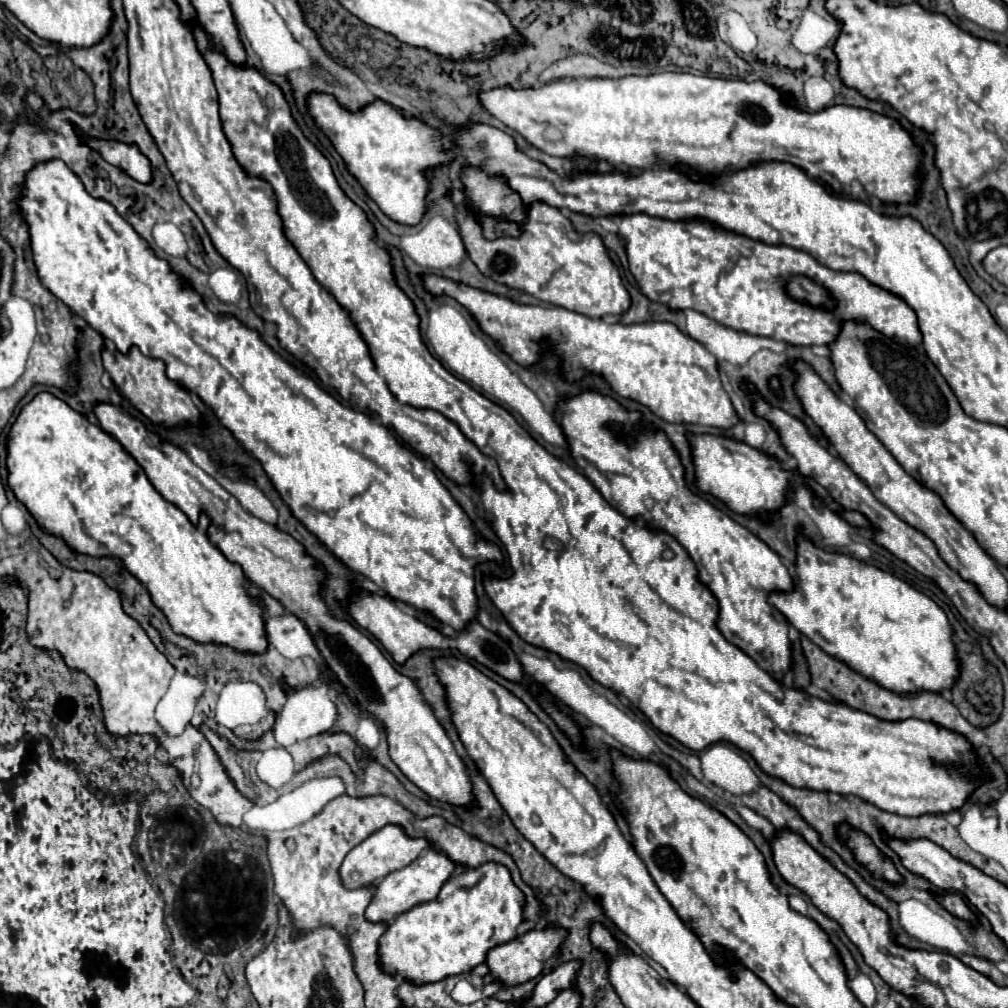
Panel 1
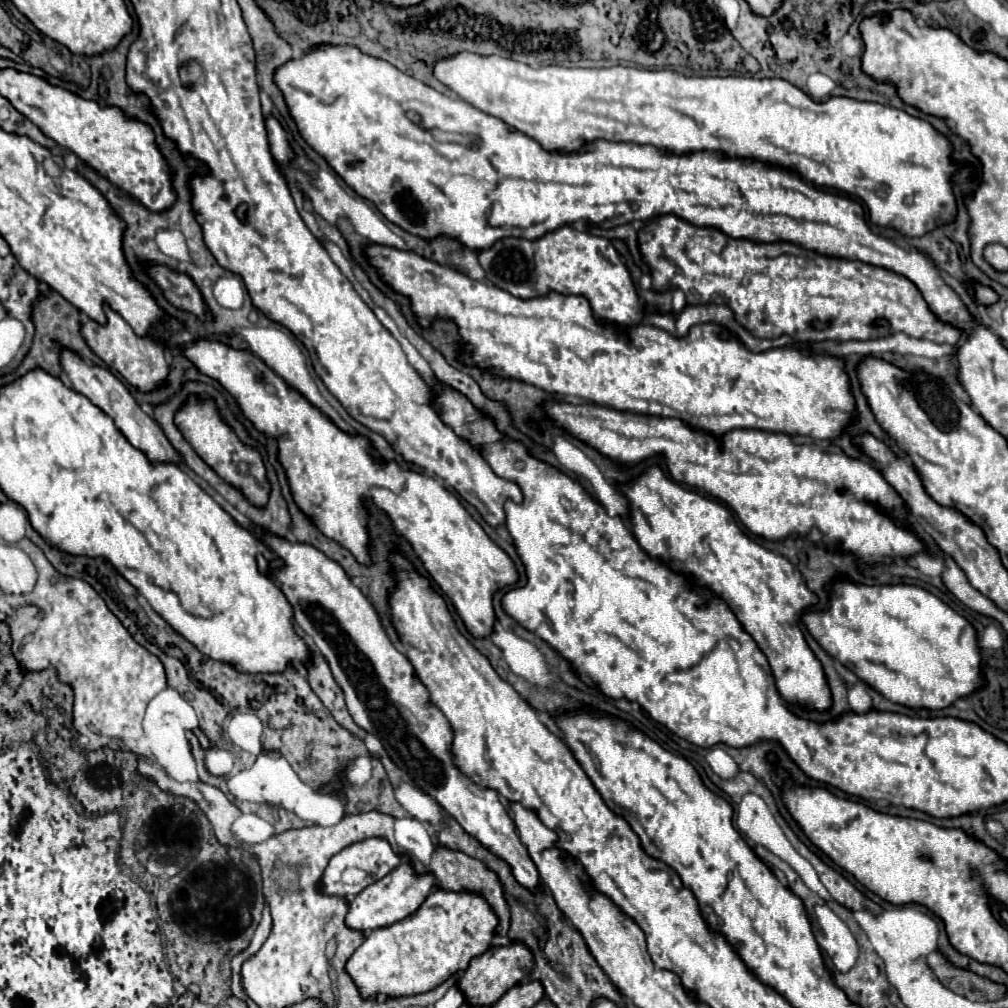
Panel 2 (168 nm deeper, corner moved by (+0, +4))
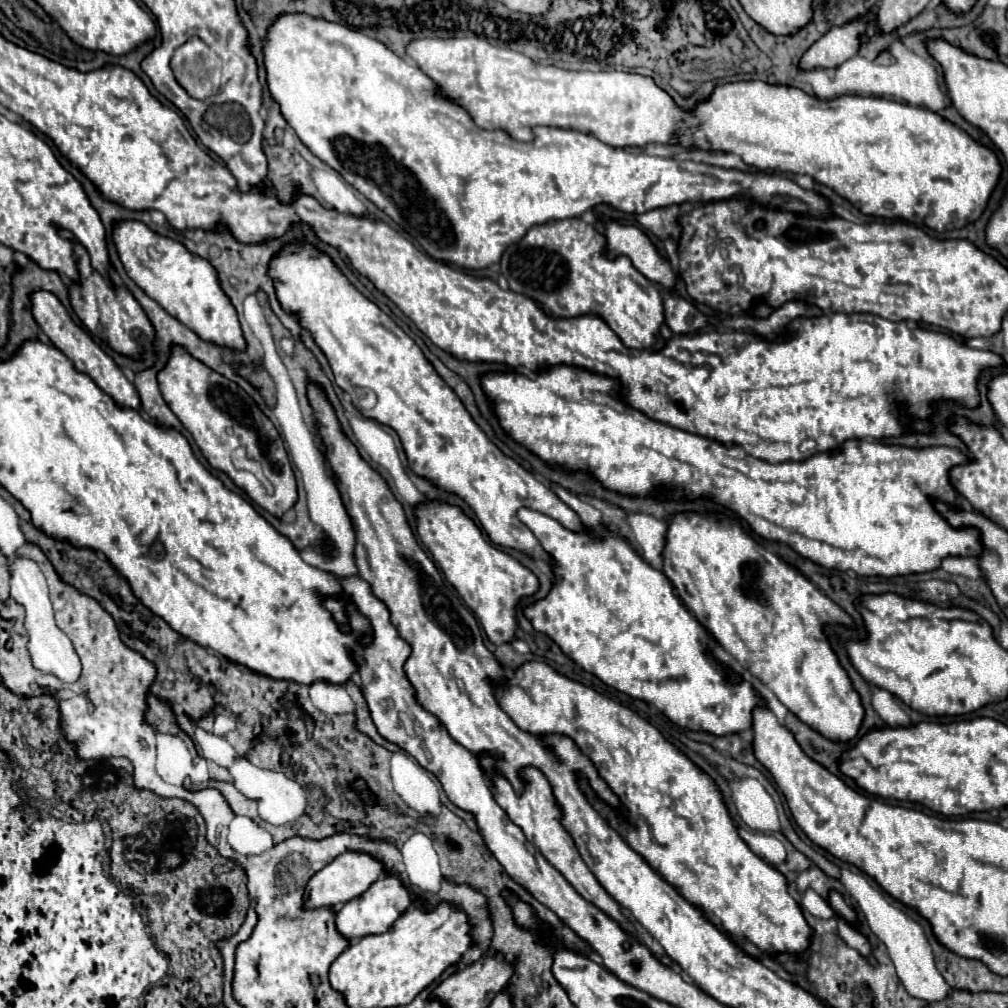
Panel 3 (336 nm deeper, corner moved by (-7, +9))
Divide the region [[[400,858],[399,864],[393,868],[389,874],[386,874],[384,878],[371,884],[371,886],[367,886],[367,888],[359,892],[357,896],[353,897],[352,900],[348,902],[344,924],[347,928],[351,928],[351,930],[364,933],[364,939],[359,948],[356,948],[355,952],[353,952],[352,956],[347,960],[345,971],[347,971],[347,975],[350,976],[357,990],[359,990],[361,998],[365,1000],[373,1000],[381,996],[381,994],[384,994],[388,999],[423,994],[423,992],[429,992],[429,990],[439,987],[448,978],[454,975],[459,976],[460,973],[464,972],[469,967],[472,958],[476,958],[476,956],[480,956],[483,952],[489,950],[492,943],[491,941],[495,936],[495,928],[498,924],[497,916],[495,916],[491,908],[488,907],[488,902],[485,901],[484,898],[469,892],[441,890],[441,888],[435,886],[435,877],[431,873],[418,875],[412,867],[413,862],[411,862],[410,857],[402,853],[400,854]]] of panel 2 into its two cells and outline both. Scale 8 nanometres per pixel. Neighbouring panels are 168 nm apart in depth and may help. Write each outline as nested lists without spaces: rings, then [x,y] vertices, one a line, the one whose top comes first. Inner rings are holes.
[[[402,853],[400,858],[399,864],[389,874],[371,886],[367,886],[352,900],[349,900],[344,920],[347,928],[367,933],[376,928],[386,928],[387,925],[395,924],[415,912],[416,908],[419,908],[423,900],[427,898],[429,891],[436,887],[435,877],[431,873],[418,875],[412,867],[413,862],[410,857]]]
[[[434,887],[407,918],[364,933],[362,944],[347,960],[345,971],[365,1000],[381,994],[388,999],[423,994],[448,978],[459,976],[472,958],[489,950],[497,924],[497,916],[481,896]]]

